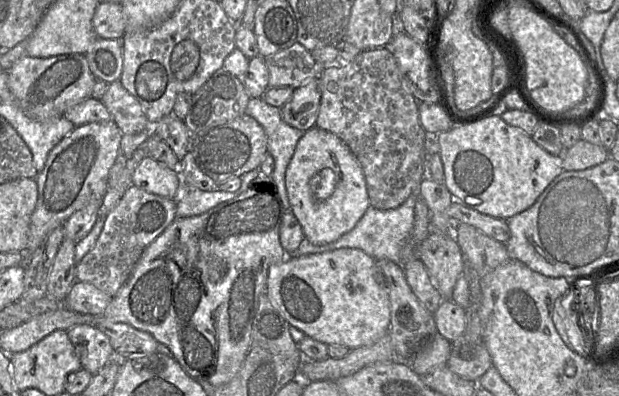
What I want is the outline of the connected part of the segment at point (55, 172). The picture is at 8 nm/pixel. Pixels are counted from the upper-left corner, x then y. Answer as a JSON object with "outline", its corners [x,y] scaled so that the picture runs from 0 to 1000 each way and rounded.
{"outline":[[[183,303],[139,311],[121,318],[113,338],[100,348],[82,376],[69,427],[57,447],[61,472],[61,500],[50,545],[45,616],[36,639],[39,646],[37,669],[40,669],[42,654],[69,614],[79,588],[94,571],[102,568],[120,535],[136,525],[149,508],[165,505],[174,475],[176,432],[194,389],[195,348],[197,336]]]}

